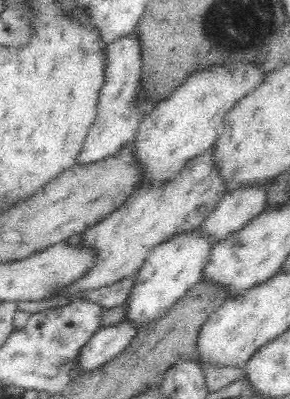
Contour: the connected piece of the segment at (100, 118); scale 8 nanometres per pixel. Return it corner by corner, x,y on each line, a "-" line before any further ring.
137,27
128,34
109,42
106,47
107,67
105,71
105,83
101,87
97,117
89,129
82,150
76,157
79,163
99,161
104,157
113,155
122,145
133,142
141,121
136,111
134,99
136,89
139,87
142,67
141,36

